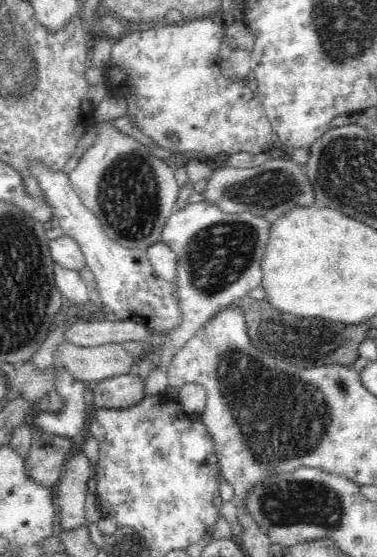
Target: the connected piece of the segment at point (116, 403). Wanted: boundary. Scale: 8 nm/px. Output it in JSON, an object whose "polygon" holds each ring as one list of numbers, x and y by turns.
{"polygon":[[136,371,102,379,90,385,93,391,92,408,123,409,135,405,145,396,143,387,145,379]]}

